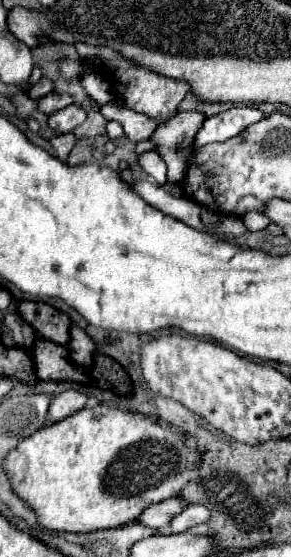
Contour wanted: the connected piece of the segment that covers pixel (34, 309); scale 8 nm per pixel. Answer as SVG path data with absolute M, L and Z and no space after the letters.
M35 300L19 302L19 312L23 320L31 324L45 340L51 340L63 346L69 344L69 328L71 328L69 314L53 308L51 304L35 302Z

